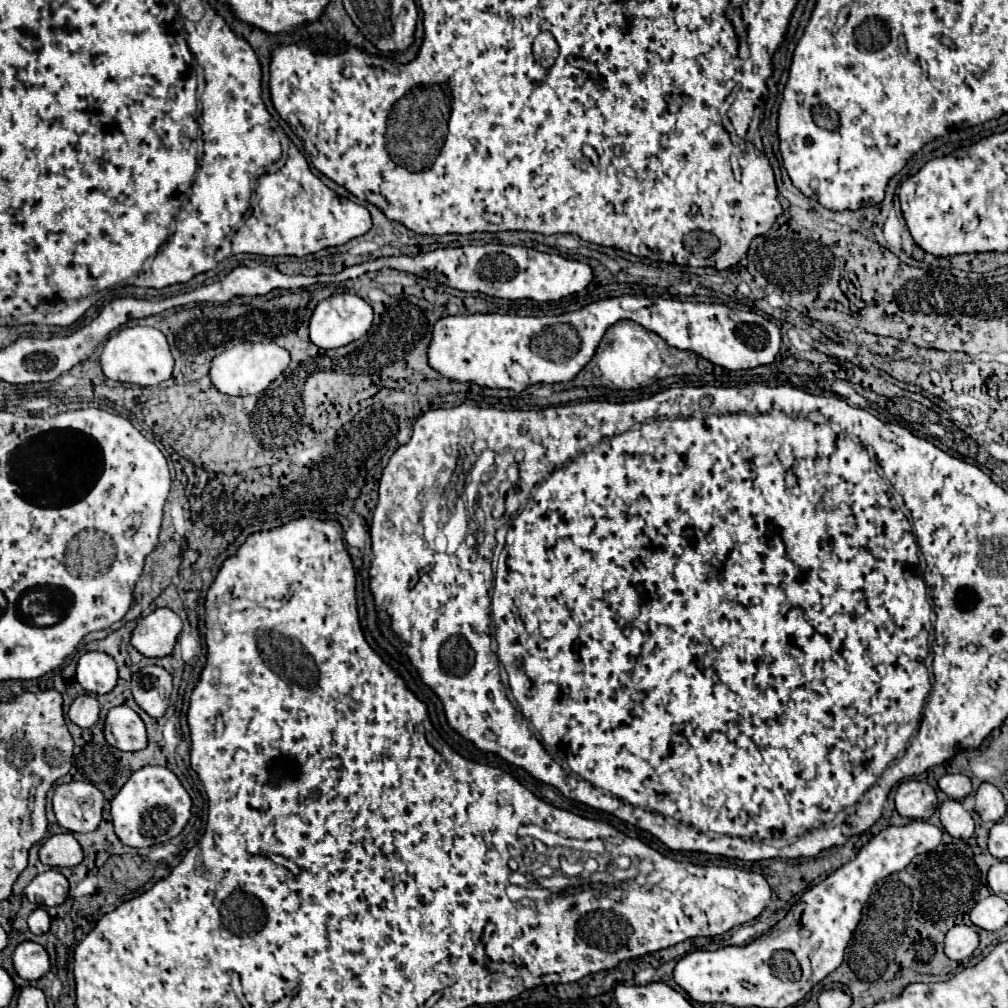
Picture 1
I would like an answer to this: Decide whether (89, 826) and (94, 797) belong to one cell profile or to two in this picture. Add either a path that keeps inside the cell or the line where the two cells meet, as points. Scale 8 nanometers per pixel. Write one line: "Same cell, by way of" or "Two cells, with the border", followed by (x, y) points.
Same cell, by way of (96, 816)

